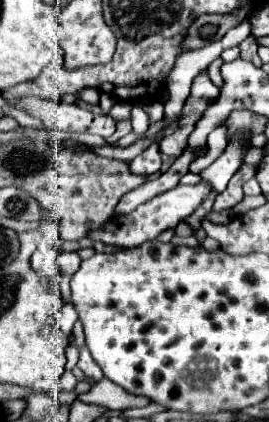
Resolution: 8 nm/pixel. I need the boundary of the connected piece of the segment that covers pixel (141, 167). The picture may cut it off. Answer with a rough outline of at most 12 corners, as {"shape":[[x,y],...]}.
{"shape":[[159,141],[131,160],[137,174],[155,174],[161,168]]}

